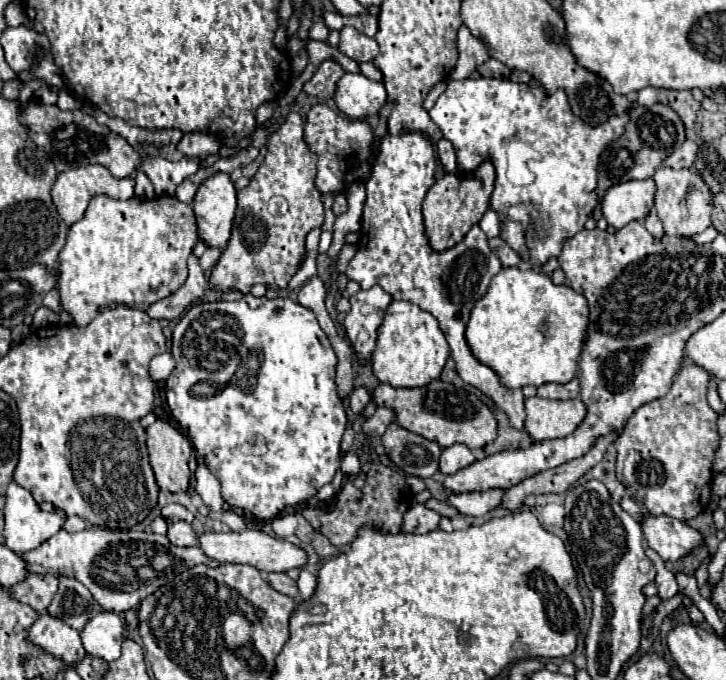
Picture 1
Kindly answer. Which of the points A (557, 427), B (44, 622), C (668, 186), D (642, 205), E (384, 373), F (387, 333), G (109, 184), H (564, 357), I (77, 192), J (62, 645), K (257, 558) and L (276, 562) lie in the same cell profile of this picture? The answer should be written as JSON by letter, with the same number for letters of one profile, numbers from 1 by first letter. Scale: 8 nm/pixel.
{"A":1,"B":2,"C":3,"D":4,"E":5,"F":5,"G":6,"H":7,"I":6,"J":2,"K":8,"L":8}

